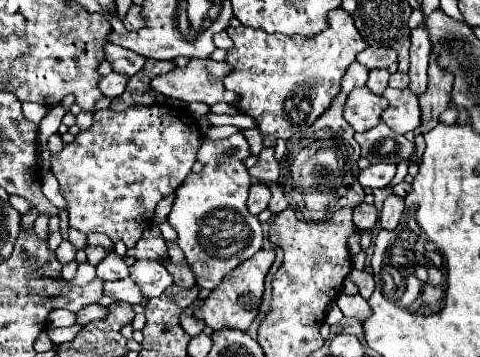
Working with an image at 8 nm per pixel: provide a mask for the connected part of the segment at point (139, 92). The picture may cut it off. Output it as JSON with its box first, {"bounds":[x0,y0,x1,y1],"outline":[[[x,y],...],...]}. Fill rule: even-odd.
{"bounds":[110,60,176,112],"outline":[[[146,60],[144,68],[132,76],[128,80],[128,86],[124,90],[124,94],[120,98],[114,98],[112,104],[110,104],[110,110],[114,112],[122,112],[126,110],[128,106],[138,106],[138,104],[144,104],[144,106],[150,106],[150,104],[160,104],[158,102],[158,94],[152,92],[150,88],[150,80],[158,74],[166,74],[170,72],[172,68],[176,68],[176,62],[174,60],[168,60],[168,62],[152,62],[152,60]]]}

